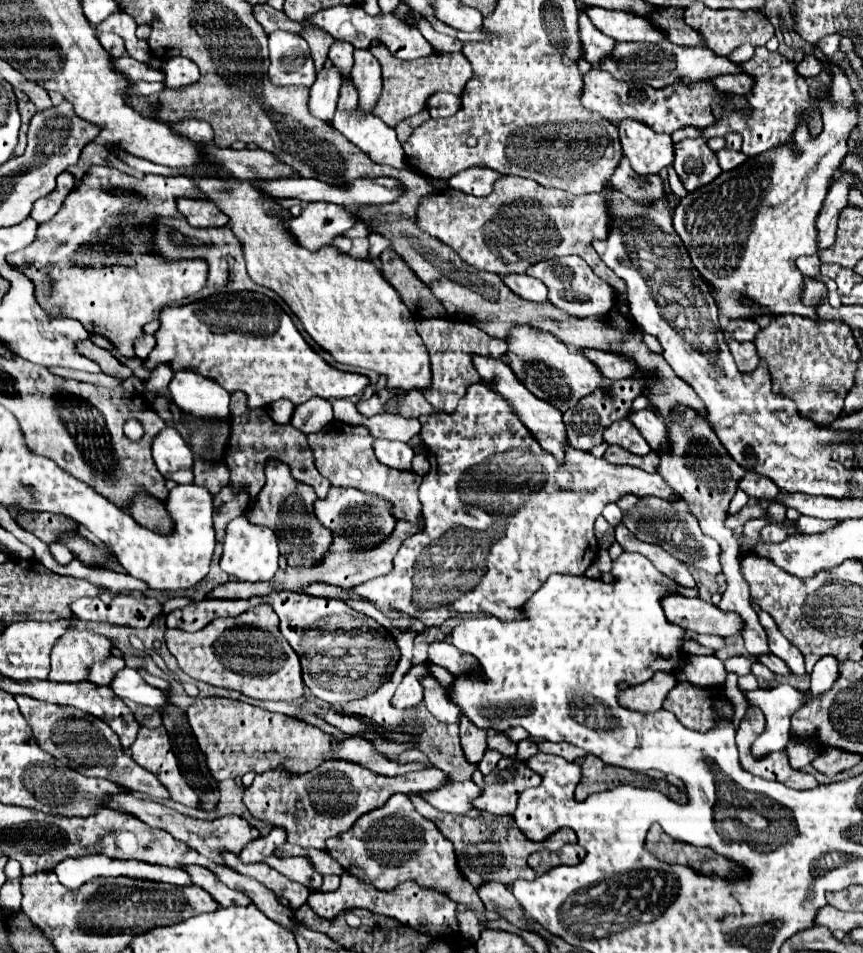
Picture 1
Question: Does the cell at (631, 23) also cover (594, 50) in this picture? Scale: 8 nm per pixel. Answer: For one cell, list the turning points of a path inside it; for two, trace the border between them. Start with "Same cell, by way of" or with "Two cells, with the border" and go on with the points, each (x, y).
Two cells, with the border (580, 11), (585, 12), (593, 26), (597, 27), (597, 30), (600, 30), (603, 34), (610, 36), (616, 41)

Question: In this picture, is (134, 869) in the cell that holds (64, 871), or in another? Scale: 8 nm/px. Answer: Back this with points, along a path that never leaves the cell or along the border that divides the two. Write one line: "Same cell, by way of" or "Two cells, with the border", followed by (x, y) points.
Same cell, by way of (99, 867)

